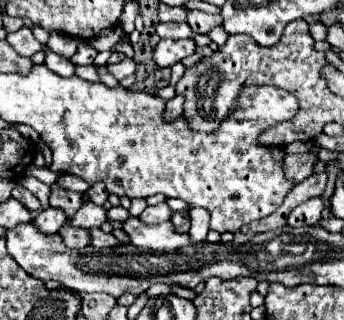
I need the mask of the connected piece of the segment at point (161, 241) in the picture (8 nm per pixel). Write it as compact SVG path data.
M131 217L123 223L125 233L129 235L131 243L135 247L141 249L161 249L161 251L175 251L181 247L195 247L195 249L203 249L207 245L207 241L191 241L189 233L177 233L171 221L163 221L157 225L147 225L141 223L139 219Z

